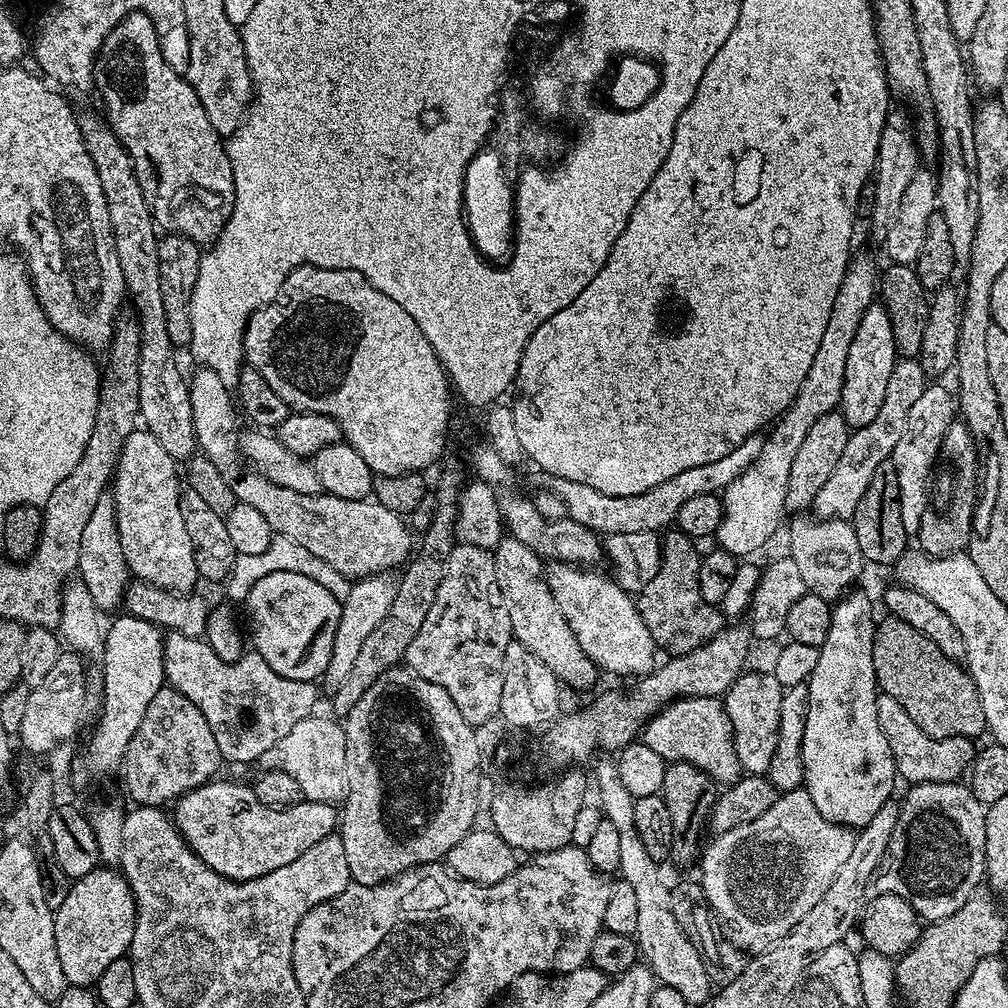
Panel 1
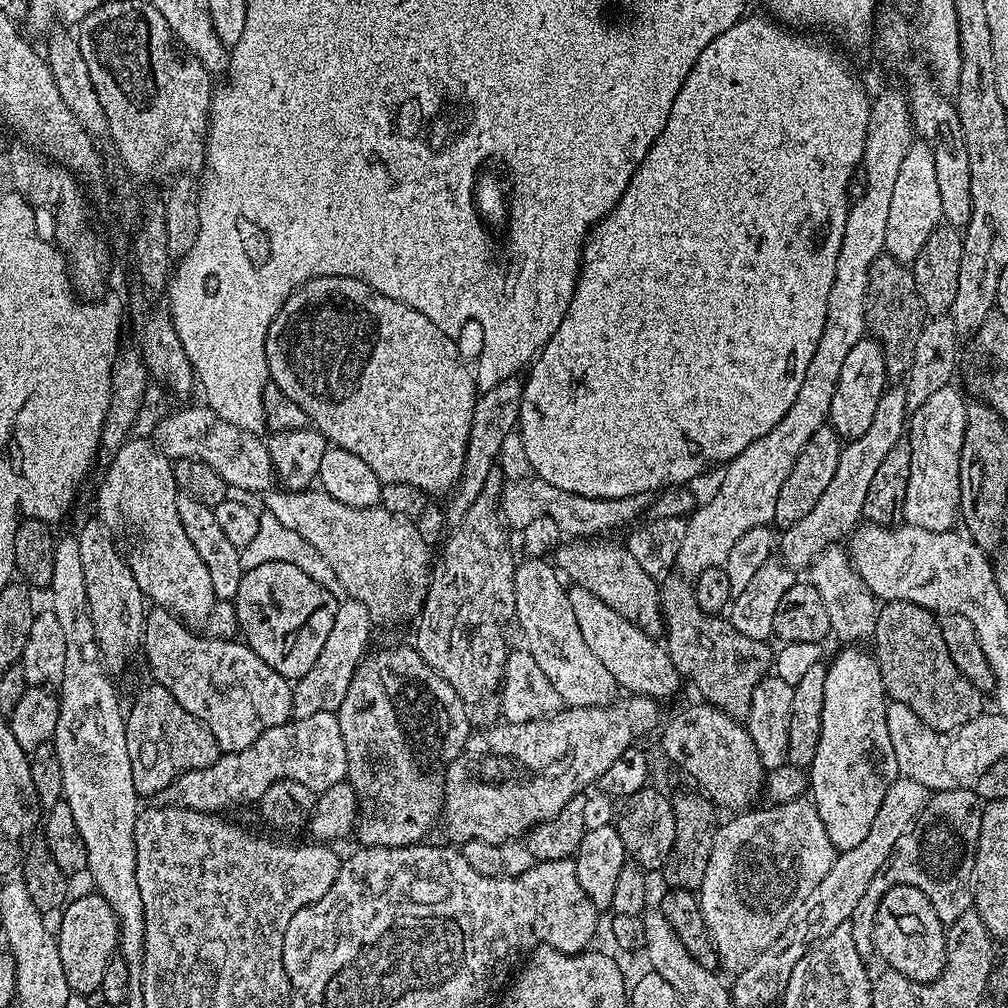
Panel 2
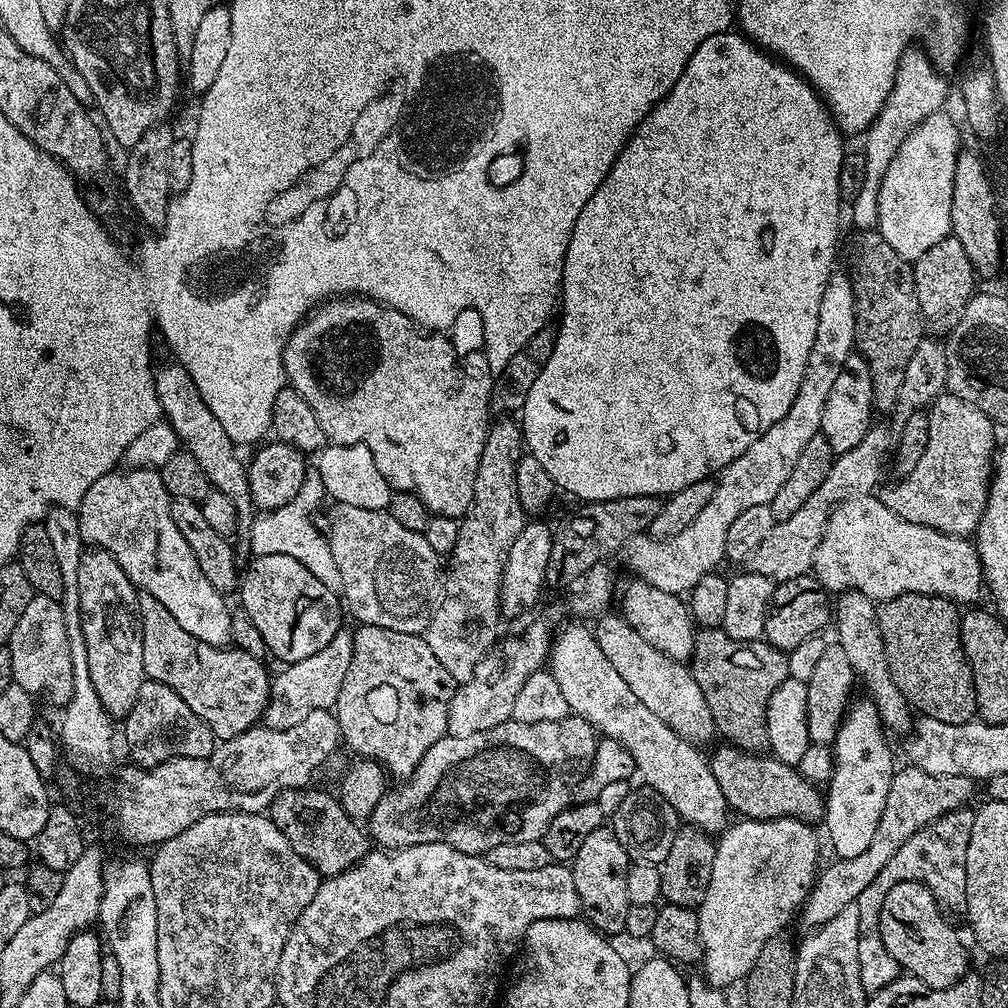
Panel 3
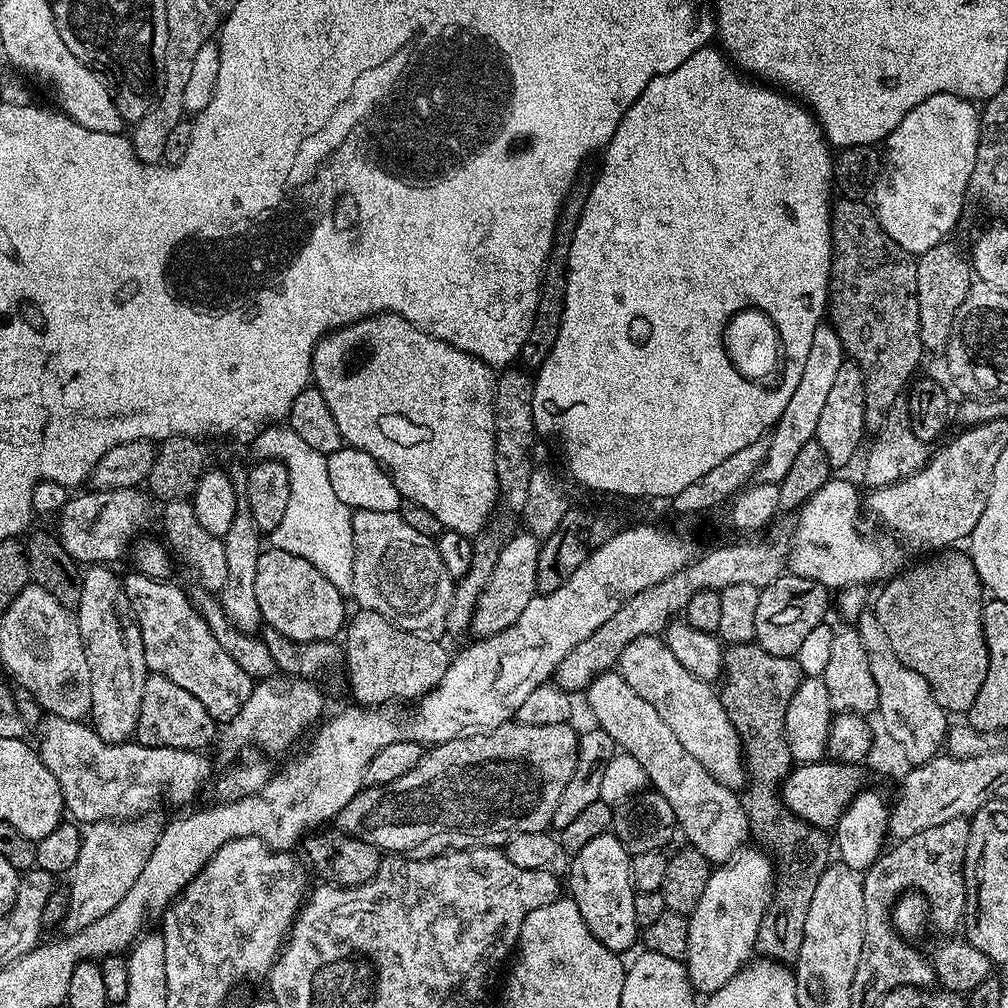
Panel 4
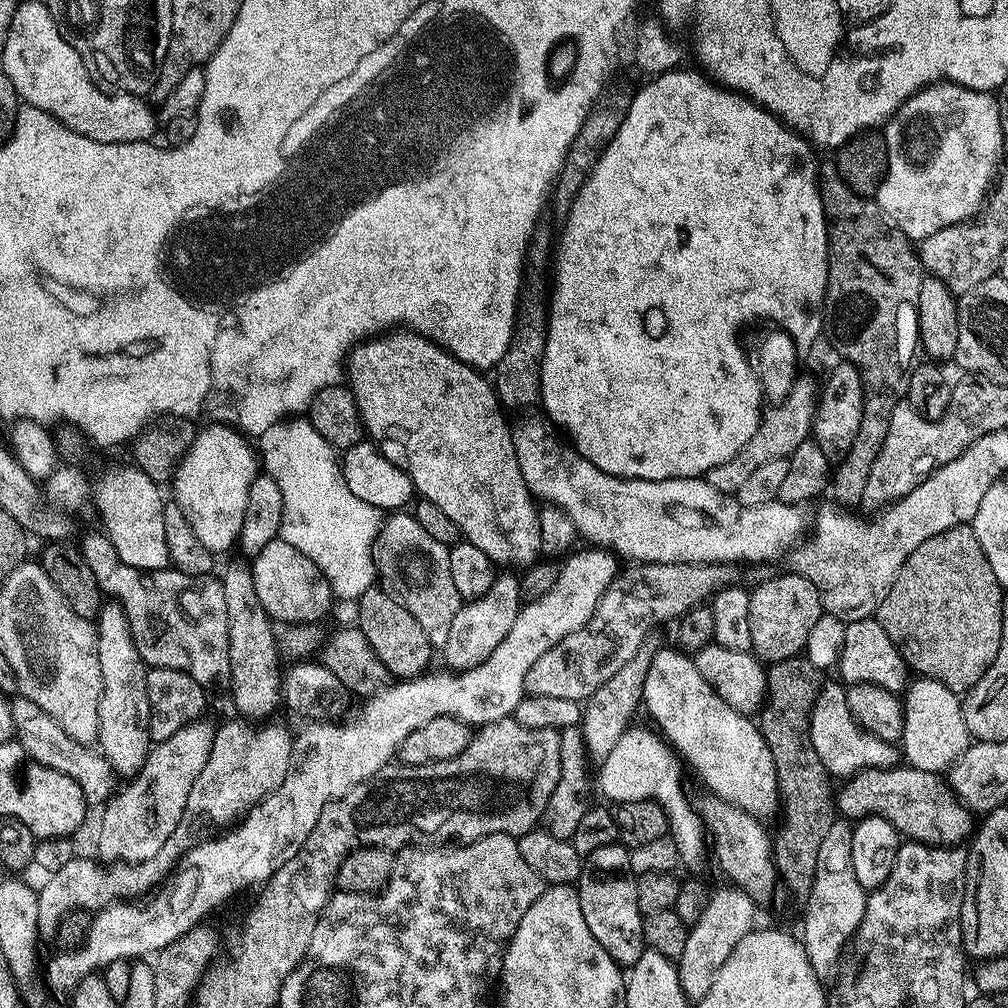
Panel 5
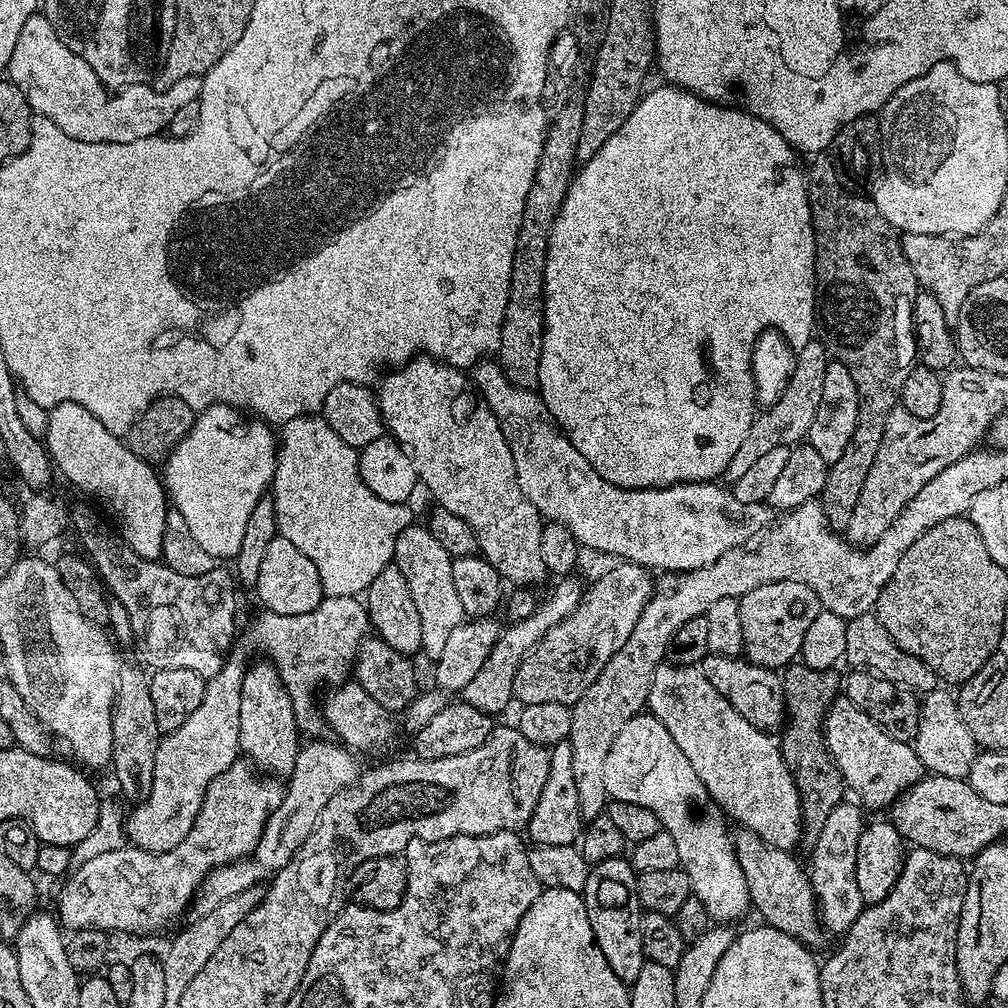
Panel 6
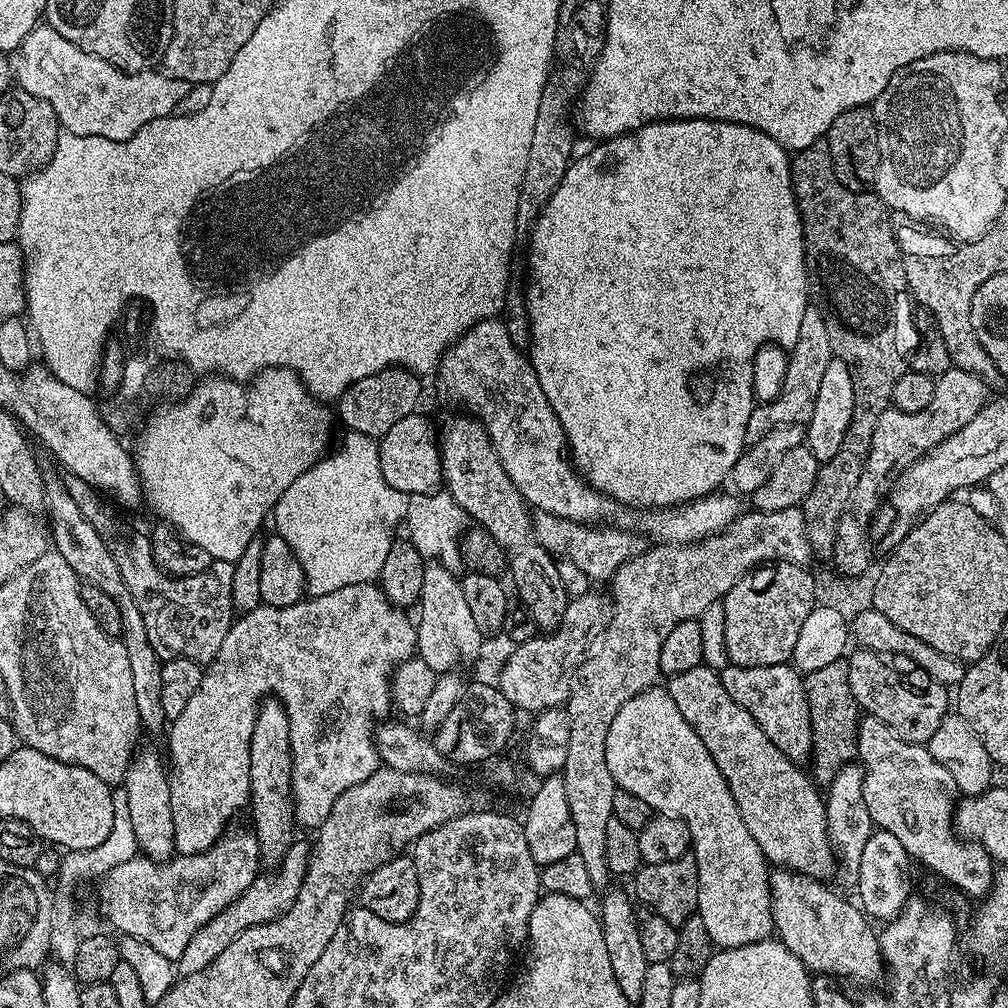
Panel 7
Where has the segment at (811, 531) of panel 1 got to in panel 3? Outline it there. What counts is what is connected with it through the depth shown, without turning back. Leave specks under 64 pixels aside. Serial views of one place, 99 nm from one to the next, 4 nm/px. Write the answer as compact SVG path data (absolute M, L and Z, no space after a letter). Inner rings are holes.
M841 592L834 600L834 628L850 666L856 671L856 679L866 691L867 699L878 710L880 721L889 733L908 734L914 727L914 712L908 699L900 693L894 678L890 678L890 666L886 662L886 646L882 642L882 630L877 605L861 592Z

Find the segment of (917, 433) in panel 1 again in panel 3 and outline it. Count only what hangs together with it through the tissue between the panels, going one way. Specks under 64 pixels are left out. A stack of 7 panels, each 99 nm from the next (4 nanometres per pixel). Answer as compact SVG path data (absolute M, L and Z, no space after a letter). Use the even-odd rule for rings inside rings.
M942 392L931 402L933 404L926 412L930 426L930 440L926 442L922 458L918 458L918 466L914 466L914 470L910 470L908 476L897 479L893 488L882 492L882 499L886 507L894 510L894 514L906 518L906 522L921 524L944 532L948 536L968 538L975 533L986 510L990 477L994 471L994 453L998 448L998 435L996 436L998 428L974 403L966 402L965 399L958 398L952 393Z

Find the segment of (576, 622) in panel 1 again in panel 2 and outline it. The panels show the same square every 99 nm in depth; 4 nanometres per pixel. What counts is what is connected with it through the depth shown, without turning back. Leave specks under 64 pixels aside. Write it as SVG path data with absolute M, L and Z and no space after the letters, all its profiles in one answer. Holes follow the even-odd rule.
M582 586L568 588L570 607L574 610L574 619L578 622L578 630L582 630L582 638L586 638L586 646L594 650L602 666L610 670L617 685L625 693L638 696L651 696L657 702L664 702L680 688L682 677L680 671L670 662L667 651L656 645L657 641L648 636L636 624L630 623L620 612L615 612L602 598L590 594Z

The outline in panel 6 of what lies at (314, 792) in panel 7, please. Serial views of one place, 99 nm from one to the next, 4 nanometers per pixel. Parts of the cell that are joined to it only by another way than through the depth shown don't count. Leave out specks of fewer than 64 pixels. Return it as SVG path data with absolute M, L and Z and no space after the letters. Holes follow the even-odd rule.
M325 596L324 600L318 606L314 606L314 610L310 610L310 614L274 614L267 610L261 611L261 616L257 618L252 624L252 629L249 630L248 636L252 639L252 644L260 652L265 652L267 659L278 670L278 674L282 678L282 682L286 686L286 690L292 699L294 706L294 714L296 715L296 725L300 727L301 733L308 734L308 732L316 732L322 728L322 712L318 707L318 696L316 700L316 687L319 684L328 684L327 686L336 686L341 682L349 679L350 673L353 671L356 663L356 654L360 650L360 644L369 635L370 625L368 623L368 609L363 599L355 596ZM239 650L229 652L222 670L205 683L198 710L194 710L178 730L161 739L154 754L154 772L146 786L146 795L126 816L126 836L135 847L147 852L169 852L178 846L178 842L190 834L208 784L241 755L238 714L245 667L246 659Z

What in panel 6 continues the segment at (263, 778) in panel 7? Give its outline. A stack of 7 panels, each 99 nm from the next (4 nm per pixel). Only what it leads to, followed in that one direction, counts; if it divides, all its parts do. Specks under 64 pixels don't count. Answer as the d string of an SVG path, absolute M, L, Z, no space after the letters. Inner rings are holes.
M271 662L263 663L249 663L244 669L238 714L240 751L261 773L287 778L292 775L296 755L301 750L302 733L296 725L292 699L278 670Z

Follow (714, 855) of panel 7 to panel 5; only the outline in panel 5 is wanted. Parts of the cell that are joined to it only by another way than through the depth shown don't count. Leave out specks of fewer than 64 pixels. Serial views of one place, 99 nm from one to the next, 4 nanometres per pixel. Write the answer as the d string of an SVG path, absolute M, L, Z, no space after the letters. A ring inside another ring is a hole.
M629 727L614 746L614 750L610 750L610 754L603 757L601 764L604 765L598 768L598 792L599 795L601 792L606 799L612 800L608 802L616 804L639 800L658 801L668 816L668 830L678 846L680 859L687 862L706 852L706 834L697 811L693 805L691 808L684 801L684 790L676 774L676 764L668 757L669 749L657 740L642 728Z

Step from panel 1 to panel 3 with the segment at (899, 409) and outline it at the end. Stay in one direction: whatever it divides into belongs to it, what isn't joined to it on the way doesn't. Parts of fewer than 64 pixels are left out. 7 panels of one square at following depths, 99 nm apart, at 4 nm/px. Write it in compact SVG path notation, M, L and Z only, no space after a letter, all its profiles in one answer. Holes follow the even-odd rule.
M880 422L873 423L866 438L862 438L854 450L846 450L833 459L830 474L826 474L826 482L822 482L822 486L818 486L818 490L814 490L814 494L802 502L802 507L795 514L790 514L790 518L776 522L770 534L766 534L763 539L762 546L758 546L758 550L748 557L747 567L774 582L809 575L833 507L852 496L862 496L875 489L872 487L880 480L880 459L887 452L889 455L890 436L888 440L888 432Z

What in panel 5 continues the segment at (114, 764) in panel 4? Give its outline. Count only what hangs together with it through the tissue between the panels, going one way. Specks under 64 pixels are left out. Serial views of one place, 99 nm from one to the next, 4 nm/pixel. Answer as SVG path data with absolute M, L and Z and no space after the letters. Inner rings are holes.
M17 695L12 700L12 713L16 726L15 739L27 750L28 755L42 766L58 770L66 774L66 778L74 778L74 782L82 786L82 794L89 805L103 805L117 791L117 773L103 752L70 738L70 734L66 734L66 730L62 730L62 726L58 726L58 722L50 718L50 714L46 714L46 710L22 695Z

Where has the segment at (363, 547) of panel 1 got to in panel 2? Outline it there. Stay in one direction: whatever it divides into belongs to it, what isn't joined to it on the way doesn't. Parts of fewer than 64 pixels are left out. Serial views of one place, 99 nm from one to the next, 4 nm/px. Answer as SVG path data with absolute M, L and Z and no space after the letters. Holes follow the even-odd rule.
M272 490L263 497L267 515L278 518L282 526L286 526L302 534L326 562L330 562L330 570L338 574L338 582L342 582L344 596L350 600L362 602L370 614L370 618L377 625L396 624L399 620L408 620L419 617L421 608L424 607L424 599L428 593L428 581L430 579L430 560L428 564L428 552L430 546L418 534L415 523L404 516L390 514L382 506L374 508L359 508L358 506L346 506L346 502L338 502L329 492L323 490L305 490L302 492L290 492L287 490Z

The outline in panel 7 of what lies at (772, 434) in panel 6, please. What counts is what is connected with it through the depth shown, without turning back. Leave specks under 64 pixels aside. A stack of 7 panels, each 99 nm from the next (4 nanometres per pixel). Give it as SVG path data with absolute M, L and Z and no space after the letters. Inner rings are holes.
M809 306L806 314L802 314L802 327L798 333L798 342L794 342L792 351L788 354L788 369L782 386L775 393L776 400L769 404L757 403L750 414L748 423L748 440L755 442L762 439L770 430L787 424L807 425L814 414L814 398L818 398L818 389L826 366L833 360L830 334L826 334L826 322L819 307Z

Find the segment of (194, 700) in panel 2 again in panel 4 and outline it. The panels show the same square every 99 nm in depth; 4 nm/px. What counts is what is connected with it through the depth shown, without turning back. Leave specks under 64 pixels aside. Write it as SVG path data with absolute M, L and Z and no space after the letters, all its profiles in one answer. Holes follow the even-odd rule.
M135 570L129 572L129 576L123 577L124 589L126 598L132 607L132 613L136 615L136 621L140 627L144 657L149 673L170 678L170 682L175 682L176 685L182 686L182 690L194 694L194 698L198 698L198 702L202 702L202 706L206 706L206 714L210 714L210 718L214 718L217 722L232 720L234 714L238 714L238 710L242 710L242 702L246 702L246 698L250 698L254 683L252 676L246 674L246 670L242 670L242 666L238 666L238 662L234 662L234 658L230 658L230 654L226 654L226 650L222 650L222 646L218 642L218 638L214 638L210 626L200 617L195 603L178 585L172 584L173 582L168 580L146 577Z

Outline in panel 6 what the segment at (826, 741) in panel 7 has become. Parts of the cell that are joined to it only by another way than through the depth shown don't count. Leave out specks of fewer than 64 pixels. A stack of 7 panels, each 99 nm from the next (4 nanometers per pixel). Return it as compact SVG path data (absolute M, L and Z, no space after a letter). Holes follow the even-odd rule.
M793 662L782 672L786 727L779 733L778 743L800 795L802 840L808 846L818 842L818 834L822 834L822 826L826 826L830 810L834 810L834 806L845 799L846 793L842 774L824 744L824 719L842 692L841 677L836 677L836 674L830 668L814 670L803 662Z

